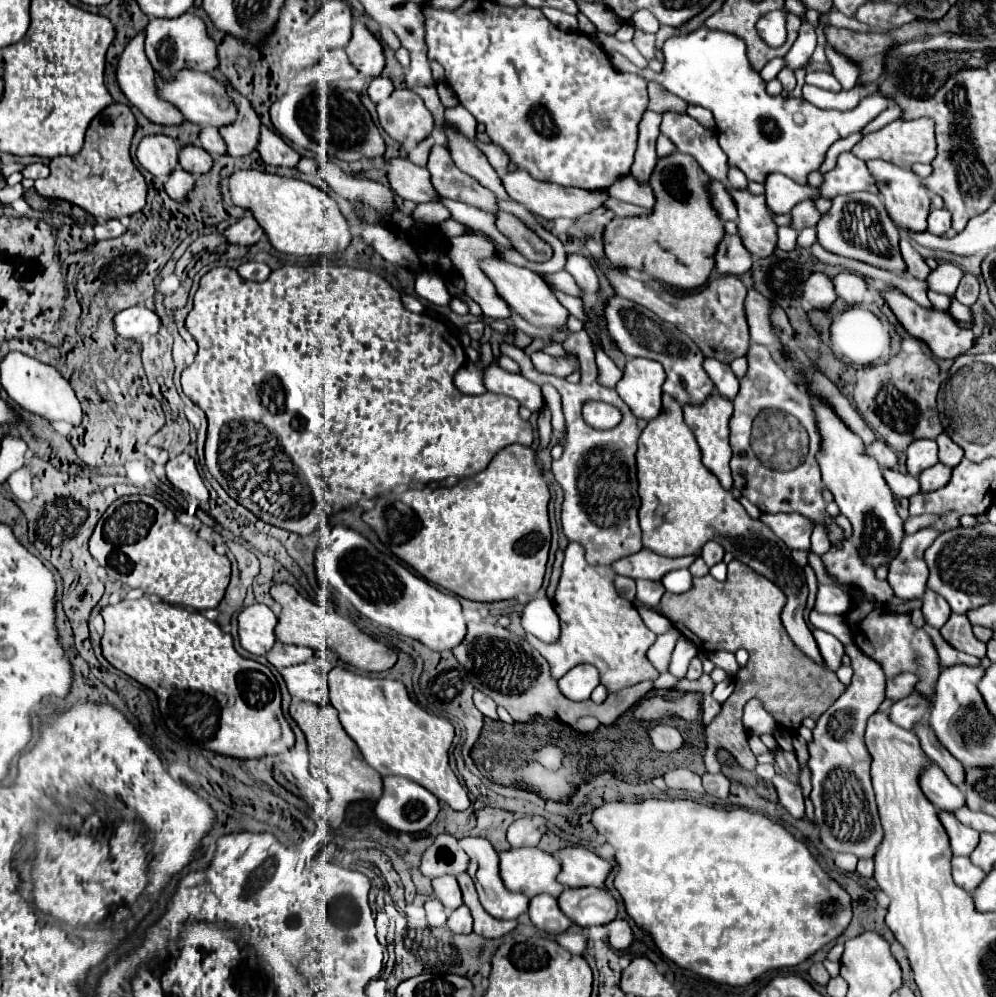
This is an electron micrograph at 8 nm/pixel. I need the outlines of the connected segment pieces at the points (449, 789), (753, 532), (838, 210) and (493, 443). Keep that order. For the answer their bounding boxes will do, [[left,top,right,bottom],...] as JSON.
[[329,667,469,811],[637,393,825,667],[817,191,905,271],[181,257,533,535]]

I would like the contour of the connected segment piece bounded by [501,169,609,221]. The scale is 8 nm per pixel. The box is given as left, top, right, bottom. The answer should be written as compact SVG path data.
M515 169L515 171L507 171L501 175L503 185L509 193L509 197L521 205L525 205L533 215L539 215L543 219L571 219L571 221L579 221L581 217L593 213L597 207L605 205L605 201L609 199L605 191L585 191L585 189L577 189L577 187L559 187L553 183L543 183L533 179L525 169Z

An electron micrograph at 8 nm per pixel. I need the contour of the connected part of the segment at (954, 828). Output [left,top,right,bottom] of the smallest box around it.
[939,811,979,857]

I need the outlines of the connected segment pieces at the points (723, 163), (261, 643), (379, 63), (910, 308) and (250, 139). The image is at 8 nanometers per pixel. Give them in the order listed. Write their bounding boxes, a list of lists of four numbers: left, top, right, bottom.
[[661,113,729,181],[239,603,275,655],[345,21,385,77],[881,287,975,359],[219,89,261,157]]

